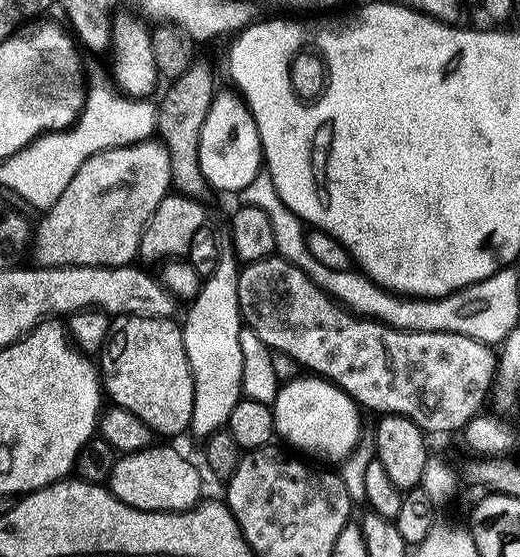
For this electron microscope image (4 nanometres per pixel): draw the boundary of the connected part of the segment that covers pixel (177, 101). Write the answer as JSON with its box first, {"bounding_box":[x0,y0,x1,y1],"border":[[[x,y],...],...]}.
{"bounding_box":[157,59,217,200],"border":[[[201,59],[191,67],[185,77],[176,80],[170,87],[171,91],[159,105],[157,133],[170,153],[172,186],[178,194],[202,200],[210,192],[210,187],[201,173],[200,137],[217,94],[215,77],[210,65]]]}

